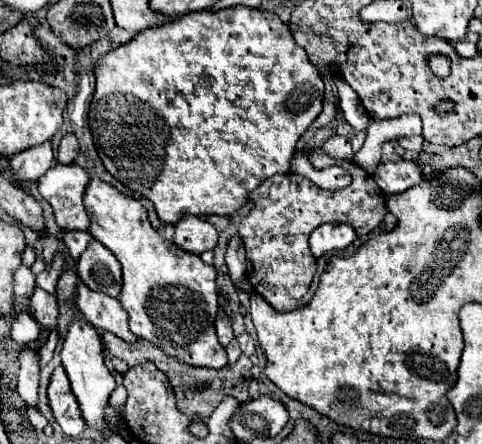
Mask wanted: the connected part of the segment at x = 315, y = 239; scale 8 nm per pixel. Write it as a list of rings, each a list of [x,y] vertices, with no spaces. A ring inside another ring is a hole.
[[[327,223],[313,229],[309,237],[309,249],[313,257],[321,257],[327,251],[349,247],[355,239],[357,235],[353,233],[353,227],[343,225],[343,223]]]

